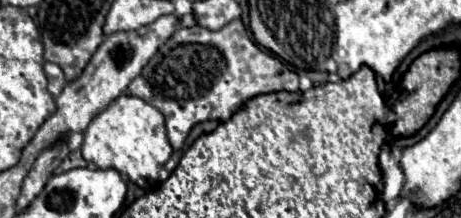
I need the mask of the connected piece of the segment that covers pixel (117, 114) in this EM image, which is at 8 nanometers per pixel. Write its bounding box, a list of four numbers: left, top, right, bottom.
[81,95,173,189]

